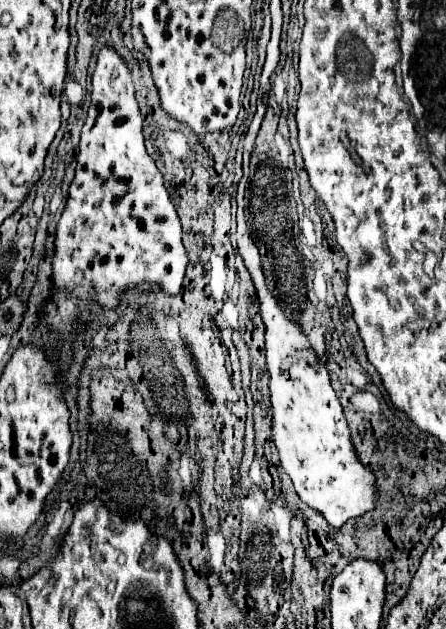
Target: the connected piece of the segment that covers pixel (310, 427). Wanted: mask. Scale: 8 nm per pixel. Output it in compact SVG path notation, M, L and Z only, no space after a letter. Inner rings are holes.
M246 251L248 257L244 257L244 267L252 275L252 283L256 287L256 297L260 301L260 315L266 327L264 335L264 353L266 353L266 367L270 375L270 409L272 409L272 441L278 449L280 455L280 465L286 471L286 475L292 479L294 489L298 497L308 503L312 509L320 511L326 521L336 529L340 529L348 519L358 517L366 511L372 509L374 499L376 499L376 489L374 489L374 475L370 473L368 467L364 467L350 443L350 429L342 413L342 405L330 385L328 371L324 369L322 363L318 363L318 357L314 349L310 347L308 339L302 335L302 329L288 317L284 315L284 309L278 305L276 297L268 291L264 283L264 275L260 269L260 257L256 251Z

